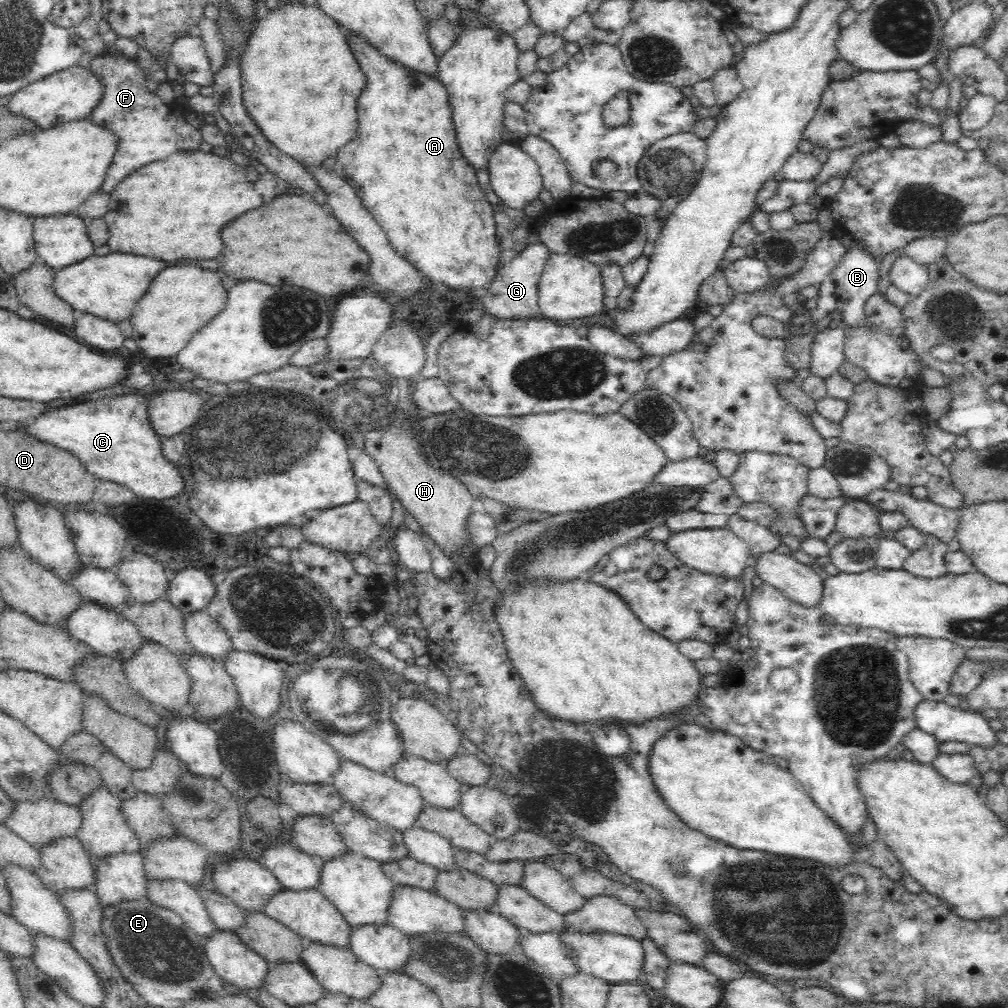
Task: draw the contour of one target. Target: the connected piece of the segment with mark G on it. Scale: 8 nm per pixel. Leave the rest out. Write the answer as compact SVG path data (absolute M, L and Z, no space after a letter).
M542 243L529 244L500 268L492 280L492 285L485 290L486 294L480 297L474 296L483 307L484 314L488 314L494 319L540 318L540 307L538 306L539 279L550 254L548 247Z

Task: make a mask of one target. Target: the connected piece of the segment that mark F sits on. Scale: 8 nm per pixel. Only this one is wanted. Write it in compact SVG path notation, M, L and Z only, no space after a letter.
M100 54L90 62L88 70L91 70L100 79L100 83L104 84L104 95L86 119L111 130L119 138L118 148L112 156L112 162L102 183L102 192L106 194L112 192L112 188L118 186L128 174L132 174L134 170L138 170L148 162L168 158L174 150L190 150L190 146L192 150L198 150L202 142L200 130L196 130L194 124L182 118L184 112L182 106L174 102L172 110L172 106L170 104L166 106L156 92L148 91L144 72L134 60L124 56L112 57Z

